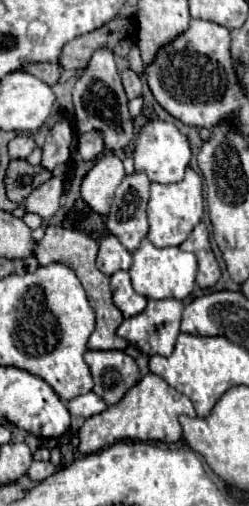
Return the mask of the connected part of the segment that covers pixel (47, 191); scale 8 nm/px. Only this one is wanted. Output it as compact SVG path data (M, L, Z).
M53 177L53 179L45 181L45 185L39 185L25 199L25 213L37 213L39 217L49 219L59 209L61 193L63 193L63 179L61 177Z

